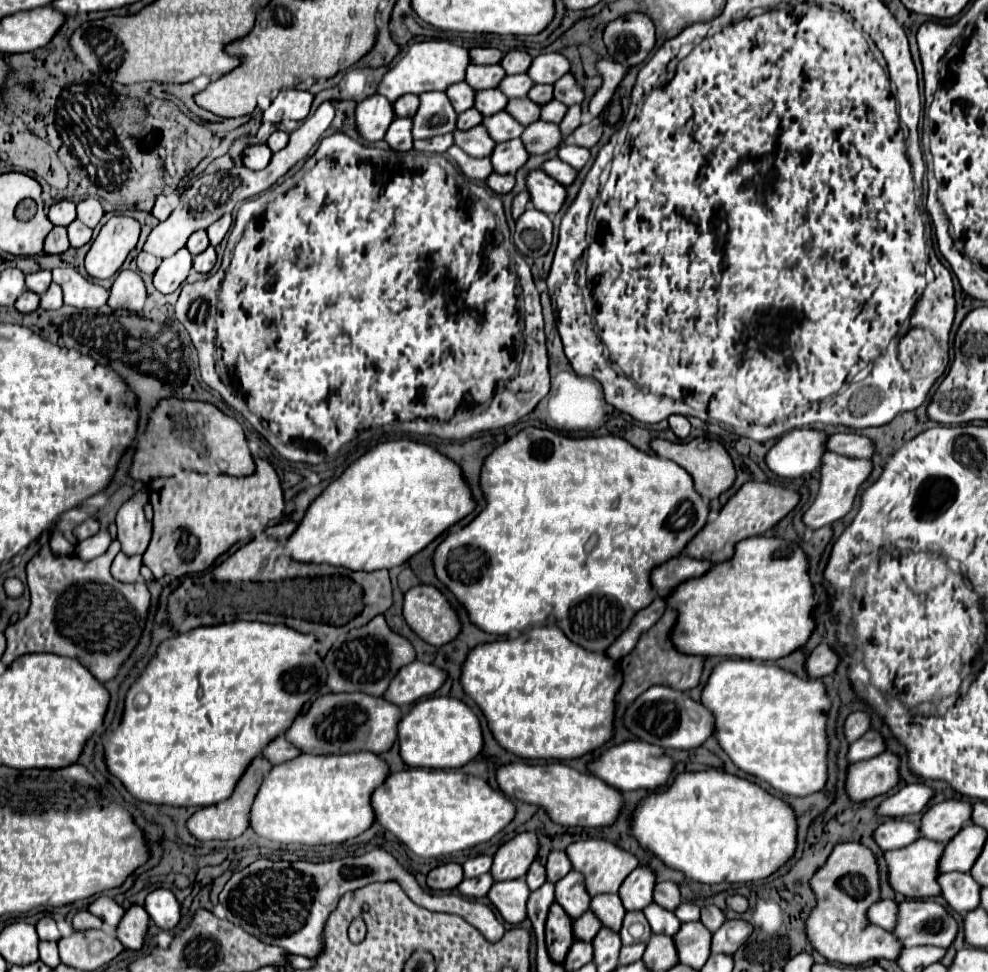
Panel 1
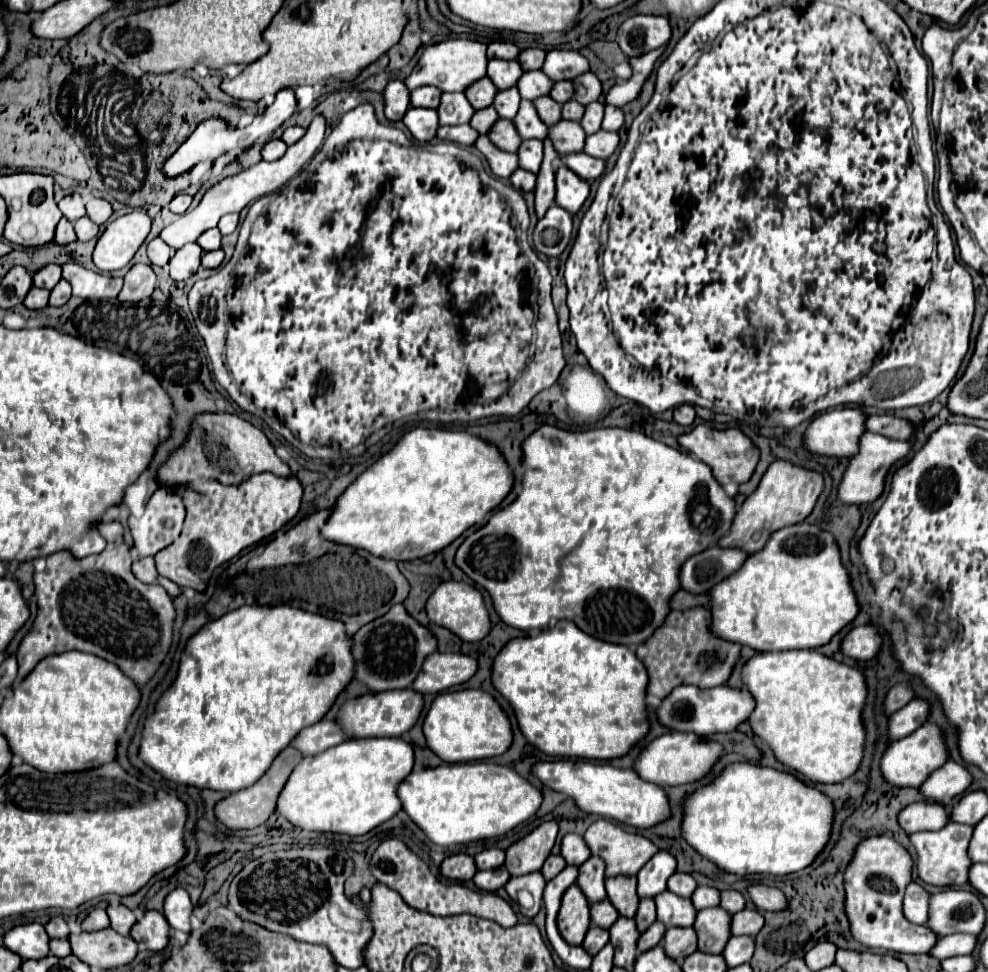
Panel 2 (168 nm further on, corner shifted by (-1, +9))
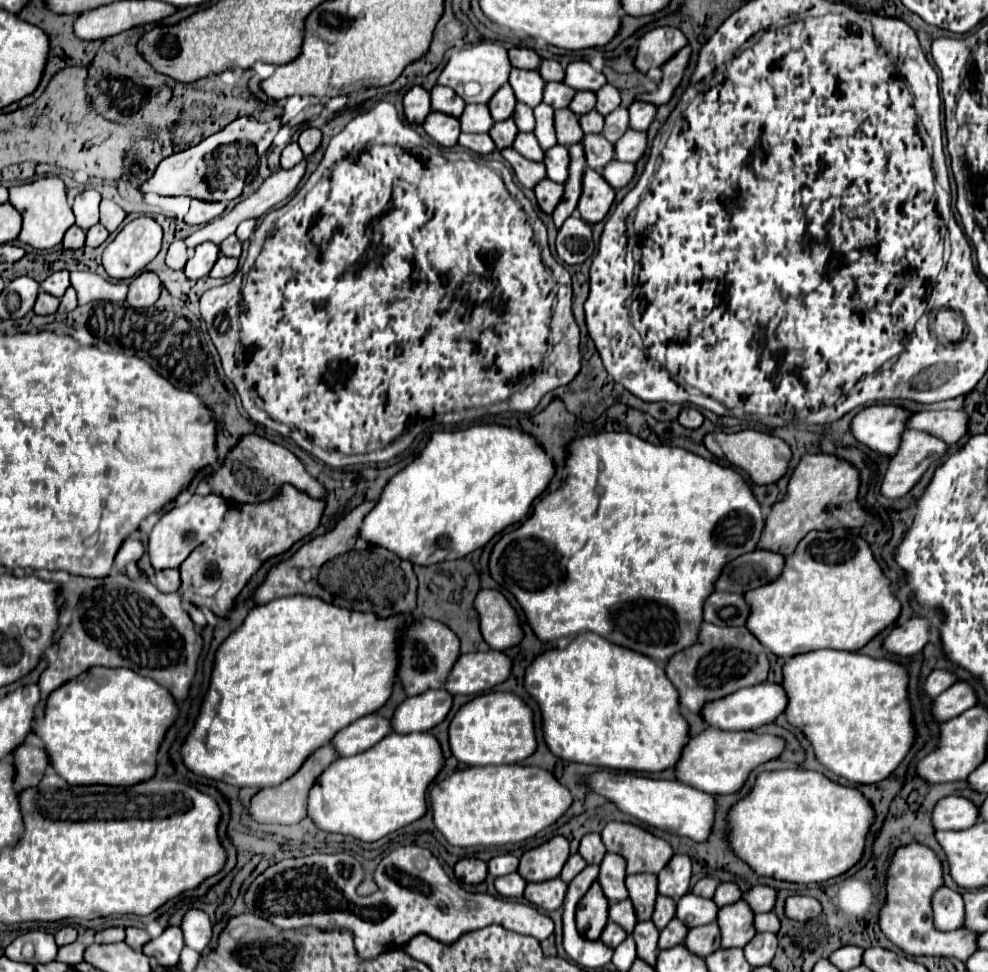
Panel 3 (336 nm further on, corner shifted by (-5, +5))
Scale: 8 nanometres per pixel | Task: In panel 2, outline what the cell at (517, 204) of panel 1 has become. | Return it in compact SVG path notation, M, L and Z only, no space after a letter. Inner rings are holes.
M545 139L544 158L540 165L540 173L536 175L536 187L534 187L534 209L536 213L540 213L540 217L544 215L544 209L548 207L548 203L552 203L554 199L555 189L555 171L553 161L557 157L557 152L549 139Z

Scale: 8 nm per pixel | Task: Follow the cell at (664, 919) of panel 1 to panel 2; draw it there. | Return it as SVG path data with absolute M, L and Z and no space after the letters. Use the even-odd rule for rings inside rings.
M664 891L654 897L656 901L656 913L660 923L666 927L690 927L696 917L696 909L692 907L690 899L678 897L670 891Z

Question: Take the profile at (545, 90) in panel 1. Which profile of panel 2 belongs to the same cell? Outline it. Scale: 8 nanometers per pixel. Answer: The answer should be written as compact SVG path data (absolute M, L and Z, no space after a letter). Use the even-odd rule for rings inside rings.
M556 81L554 87L550 89L550 97L556 101L556 103L564 103L568 99L572 99L572 83L570 81Z

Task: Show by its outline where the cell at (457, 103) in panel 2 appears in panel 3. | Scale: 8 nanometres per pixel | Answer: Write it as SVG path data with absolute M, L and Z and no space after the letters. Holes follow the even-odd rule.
M466 105L460 117L462 133L488 133L492 125L494 125L494 119L490 115L488 105Z

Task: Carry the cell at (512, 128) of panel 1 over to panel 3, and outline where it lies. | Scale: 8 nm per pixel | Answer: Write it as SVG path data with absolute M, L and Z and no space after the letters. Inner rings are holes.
M540 103L534 109L534 115L536 115L534 135L538 137L542 149L554 147L558 143L556 141L556 129L554 129L554 109L550 105L546 105L546 103Z

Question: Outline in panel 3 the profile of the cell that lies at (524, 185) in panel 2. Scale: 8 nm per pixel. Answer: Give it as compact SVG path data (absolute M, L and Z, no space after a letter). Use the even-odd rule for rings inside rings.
M546 179L546 181L540 181L540 185L536 185L536 191L534 193L536 193L536 199L538 199L540 209L544 213L552 215L554 209L556 209L556 205L560 203L560 199L564 195L564 185Z

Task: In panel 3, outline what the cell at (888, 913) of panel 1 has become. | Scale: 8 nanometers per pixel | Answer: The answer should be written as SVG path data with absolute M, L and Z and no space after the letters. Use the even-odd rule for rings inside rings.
M942 887L936 891L932 899L932 909L936 917L936 927L940 931L954 931L964 927L964 899L958 891Z

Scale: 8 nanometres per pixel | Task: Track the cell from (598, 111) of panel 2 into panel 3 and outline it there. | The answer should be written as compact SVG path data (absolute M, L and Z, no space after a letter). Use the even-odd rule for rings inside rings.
M618 107L616 111L612 111L610 115L606 115L606 123L604 123L604 137L612 143L616 143L630 127L630 117L628 117L628 109Z

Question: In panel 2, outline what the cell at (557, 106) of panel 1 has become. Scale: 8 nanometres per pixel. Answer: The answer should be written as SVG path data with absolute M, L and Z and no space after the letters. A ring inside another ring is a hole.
M570 99L562 105L562 119L572 119L572 121L580 121L580 113L584 113L584 105L580 105L578 101Z

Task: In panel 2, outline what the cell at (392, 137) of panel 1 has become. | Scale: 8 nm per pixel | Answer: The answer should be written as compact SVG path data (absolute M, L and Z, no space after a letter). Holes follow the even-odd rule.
M410 107L402 121L416 141L424 143L424 141L434 139L434 133L436 133L436 127L438 127L434 109L422 109L422 107L414 109L414 107Z

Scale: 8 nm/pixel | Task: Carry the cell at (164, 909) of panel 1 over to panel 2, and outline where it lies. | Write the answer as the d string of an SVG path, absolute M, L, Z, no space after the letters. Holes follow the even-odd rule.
M176 887L174 891L170 891L164 899L164 917L170 923L170 927L180 929L184 933L190 933L190 921L188 915L192 911L192 903L190 897L184 889Z

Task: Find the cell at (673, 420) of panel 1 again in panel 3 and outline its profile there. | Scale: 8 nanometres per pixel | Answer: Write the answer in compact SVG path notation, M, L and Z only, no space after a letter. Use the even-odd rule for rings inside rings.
M684 407L680 411L678 421L680 421L680 425L684 425L688 429L698 429L702 425L702 421L704 421L704 415L698 409L694 409L694 407Z

